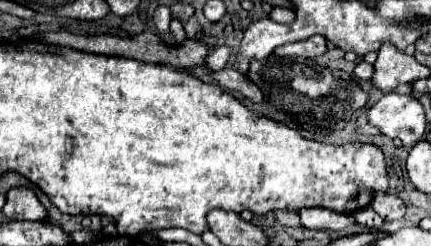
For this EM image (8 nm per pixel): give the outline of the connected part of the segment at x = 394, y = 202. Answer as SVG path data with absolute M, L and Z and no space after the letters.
M379 194L379 198L375 198L373 202L373 210L387 222L391 220L399 220L405 214L405 204L401 202L401 198L393 196L393 194Z

